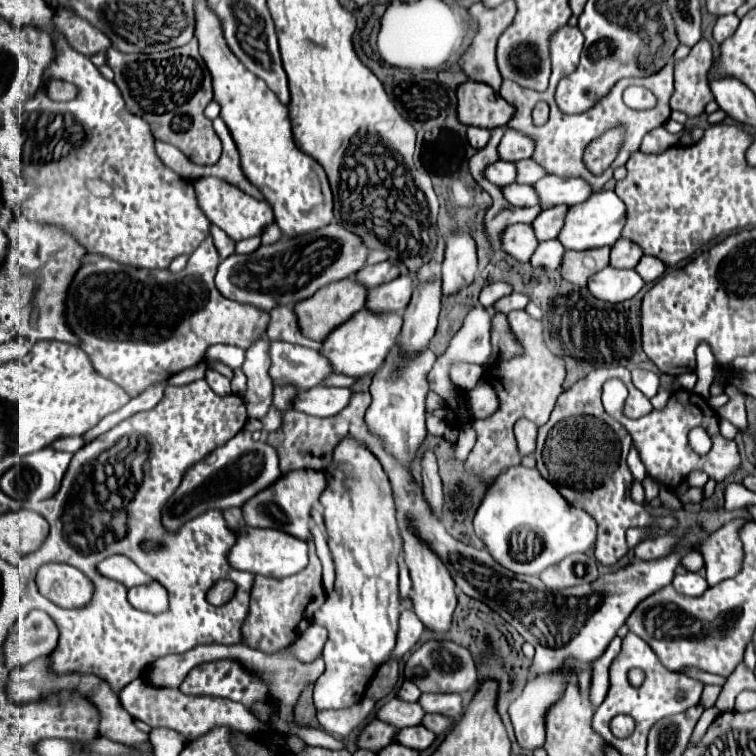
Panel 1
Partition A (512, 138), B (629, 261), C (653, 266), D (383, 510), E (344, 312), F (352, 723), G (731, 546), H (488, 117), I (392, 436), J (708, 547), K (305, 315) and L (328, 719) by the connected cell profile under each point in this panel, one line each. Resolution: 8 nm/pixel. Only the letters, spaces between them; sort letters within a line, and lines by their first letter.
A
B
C
D
E K
F L
G J
H
I

